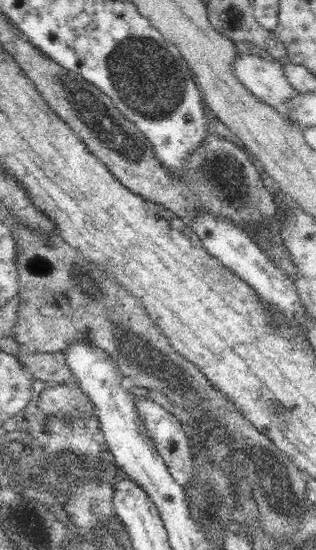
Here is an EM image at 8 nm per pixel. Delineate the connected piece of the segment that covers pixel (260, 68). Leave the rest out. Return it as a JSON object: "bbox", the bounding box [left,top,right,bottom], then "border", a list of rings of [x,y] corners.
{"bbox":[234,53,300,111],"border":[[[240,53],[234,63],[234,73],[240,83],[246,85],[252,95],[268,103],[272,109],[282,111],[286,103],[300,93],[288,83],[284,67],[280,63],[274,63],[272,59],[262,59],[254,53],[250,57],[244,55],[246,53]]]}

